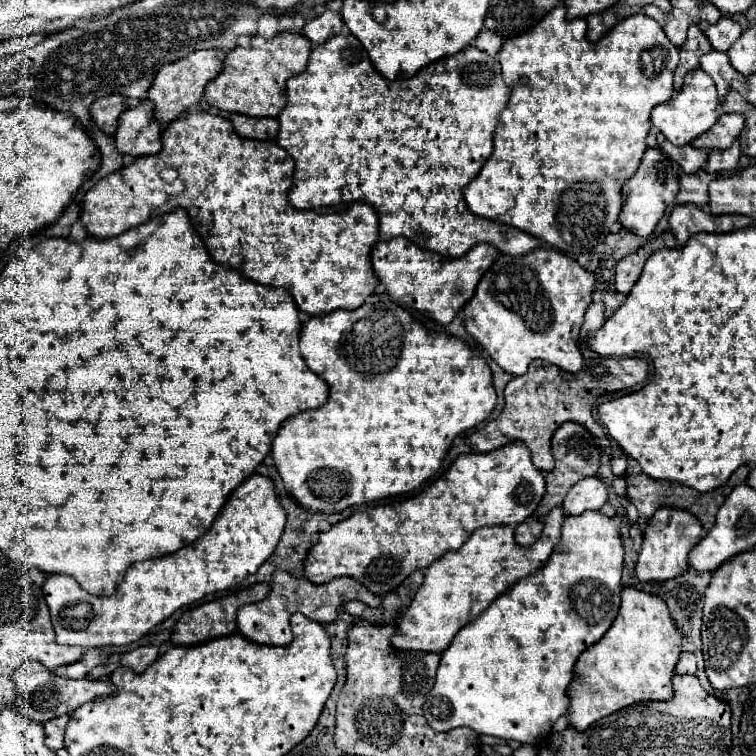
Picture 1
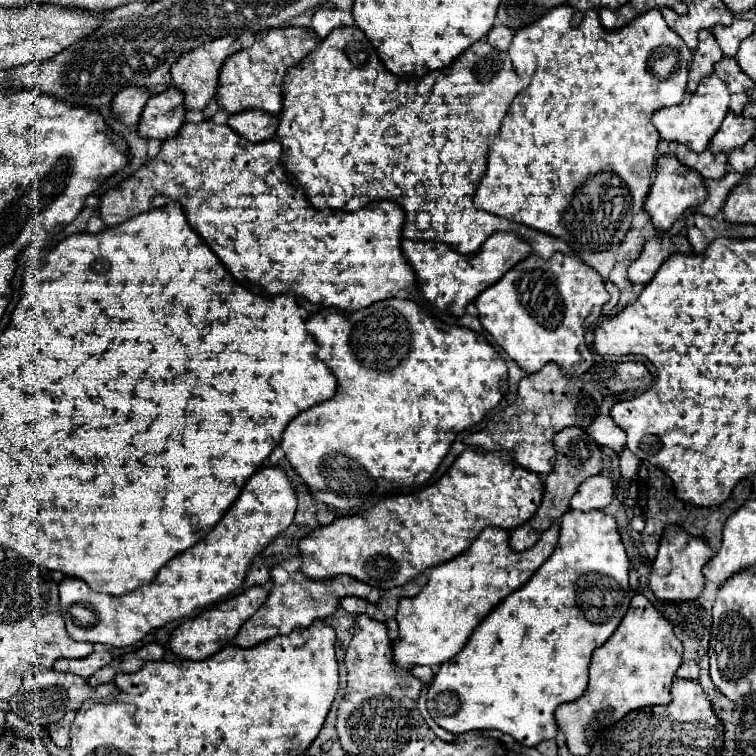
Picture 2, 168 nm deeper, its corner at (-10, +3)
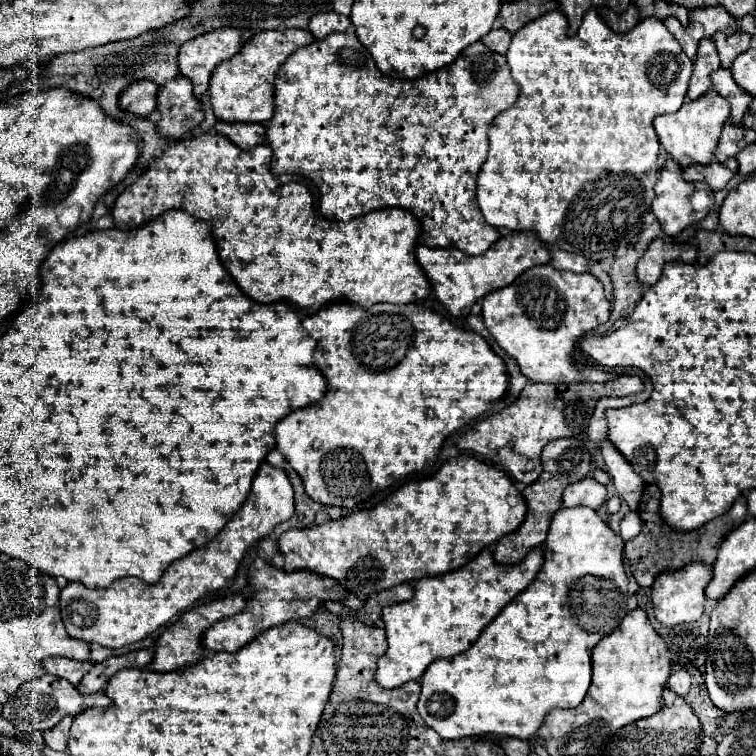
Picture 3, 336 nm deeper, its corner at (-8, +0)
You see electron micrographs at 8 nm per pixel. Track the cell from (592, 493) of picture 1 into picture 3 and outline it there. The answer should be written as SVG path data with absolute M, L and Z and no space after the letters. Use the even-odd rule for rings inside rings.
M587 476L577 484L569 484L563 490L563 506L575 508L575 506L587 506L593 510L599 510L607 500L607 490L603 484L599 484L595 478Z

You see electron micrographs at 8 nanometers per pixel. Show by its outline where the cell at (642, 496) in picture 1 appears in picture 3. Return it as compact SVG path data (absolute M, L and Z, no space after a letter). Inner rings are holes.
M645 484L645 490L643 490L641 502L639 502L639 510L637 510L639 516L641 516L641 522L643 522L641 534L635 540L625 542L625 556L629 558L633 576L635 576L639 586L651 586L659 572L681 568L681 566L685 566L685 564L689 564L693 560L701 560L701 562L711 566L715 562L715 558L717 558L717 550L719 550L721 542L725 540L725 534L729 534L729 530L733 526L739 526L747 518L747 498L745 498L745 494L741 494L735 500L735 504L731 506L731 512L727 512L727 514L723 514L719 518L713 518L711 522L703 524L697 530L675 532L661 518L659 500L661 500L661 490L657 488L657 484Z

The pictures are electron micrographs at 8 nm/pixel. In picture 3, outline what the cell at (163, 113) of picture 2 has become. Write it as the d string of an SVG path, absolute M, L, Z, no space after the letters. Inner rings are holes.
M177 76L169 80L157 94L157 110L161 112L157 132L167 140L183 138L193 126L201 124L203 110L199 106L189 78Z

